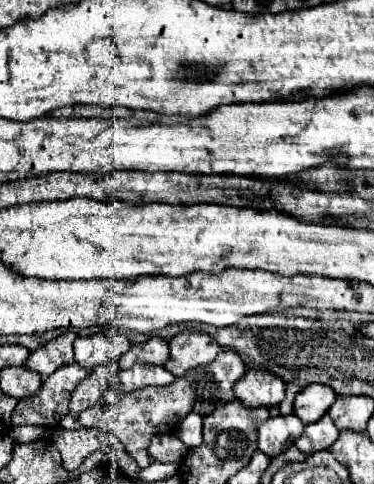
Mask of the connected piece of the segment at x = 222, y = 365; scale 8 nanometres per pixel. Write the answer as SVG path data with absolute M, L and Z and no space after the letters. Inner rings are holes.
M224 350L208 366L188 370L182 378L176 378L170 386L150 386L126 394L108 390L102 396L102 402L98 402L98 406L92 406L90 410L84 410L80 414L70 412L66 418L62 418L60 426L66 430L78 430L84 426L84 428L98 428L104 432L112 432L120 438L120 442L126 446L126 450L132 454L138 466L146 468L152 462L152 458L148 456L148 446L156 434L174 432L180 420L190 412L206 416L212 414L216 406L234 400L232 386L244 372L246 364L242 362L242 358L234 350Z

